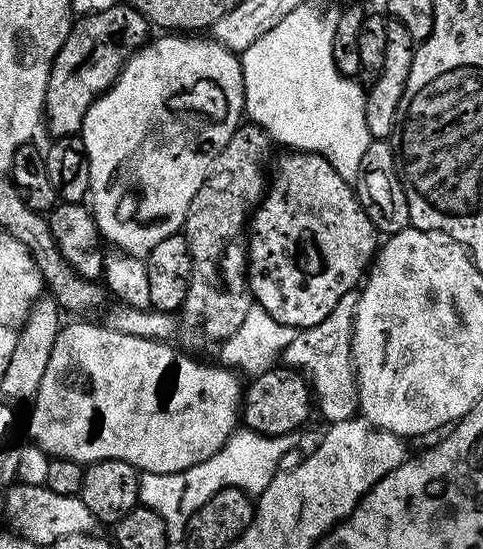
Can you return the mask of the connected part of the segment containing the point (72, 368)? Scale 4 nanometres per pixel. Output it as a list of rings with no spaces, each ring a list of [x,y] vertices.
[[[71,320],[59,331],[57,340],[53,344],[53,352],[49,356],[49,365],[45,368],[45,376],[41,376],[41,388],[37,388],[37,396],[29,407],[29,417],[26,419],[27,430],[31,438],[47,453],[56,458],[71,458],[80,464],[100,462],[106,458],[125,460],[133,464],[135,469],[145,473],[173,473],[181,472],[199,461],[213,456],[231,437],[241,422],[241,403],[244,387],[239,386],[240,375],[234,369],[224,368],[222,365],[206,366],[203,362],[194,362],[187,354],[178,354],[173,345],[166,341],[151,341],[133,335],[122,335],[121,332],[110,331],[95,320]]]

